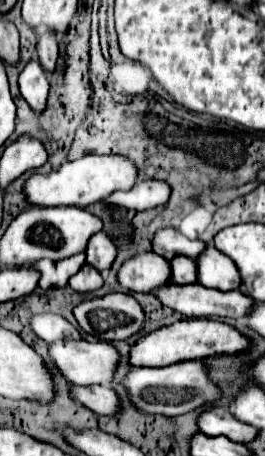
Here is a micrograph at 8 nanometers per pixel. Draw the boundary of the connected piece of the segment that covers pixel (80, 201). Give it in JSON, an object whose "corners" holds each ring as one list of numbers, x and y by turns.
{"corners":[[90,154,84,158,78,158,74,162,64,162,60,170,50,174,34,174,24,184,24,194,30,204,36,206,90,206,106,196,110,196,116,190,130,190,138,178,138,168,130,158,122,158,120,154,100,156]]}

